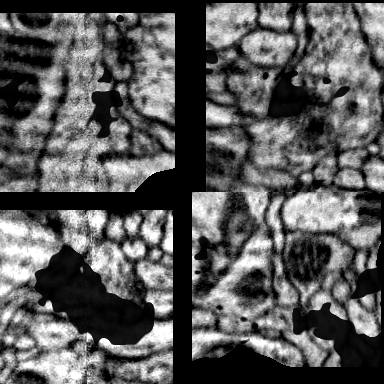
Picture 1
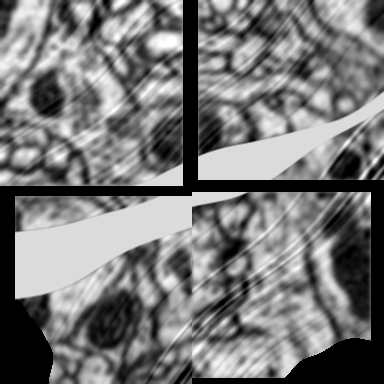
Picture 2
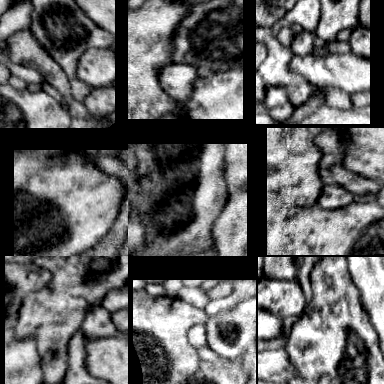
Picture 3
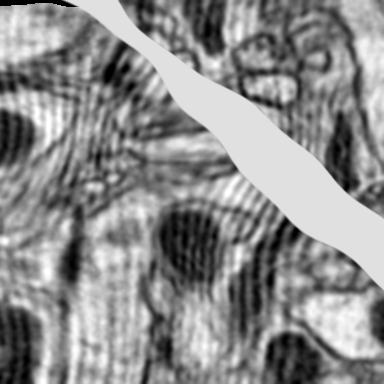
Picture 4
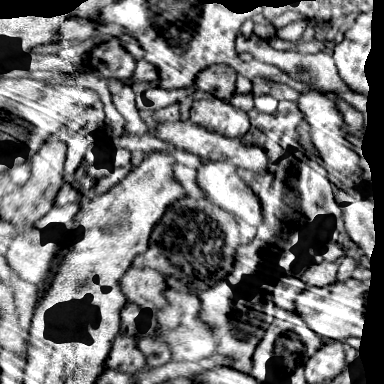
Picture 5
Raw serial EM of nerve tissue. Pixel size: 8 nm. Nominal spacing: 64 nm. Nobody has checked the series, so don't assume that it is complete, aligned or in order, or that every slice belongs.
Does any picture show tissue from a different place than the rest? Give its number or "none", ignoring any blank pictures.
none

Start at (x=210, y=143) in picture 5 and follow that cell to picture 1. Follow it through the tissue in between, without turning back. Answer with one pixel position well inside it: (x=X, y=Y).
(x=155, y=276)

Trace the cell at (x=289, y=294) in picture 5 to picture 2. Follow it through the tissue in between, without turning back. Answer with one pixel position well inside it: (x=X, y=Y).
(x=57, y=153)

